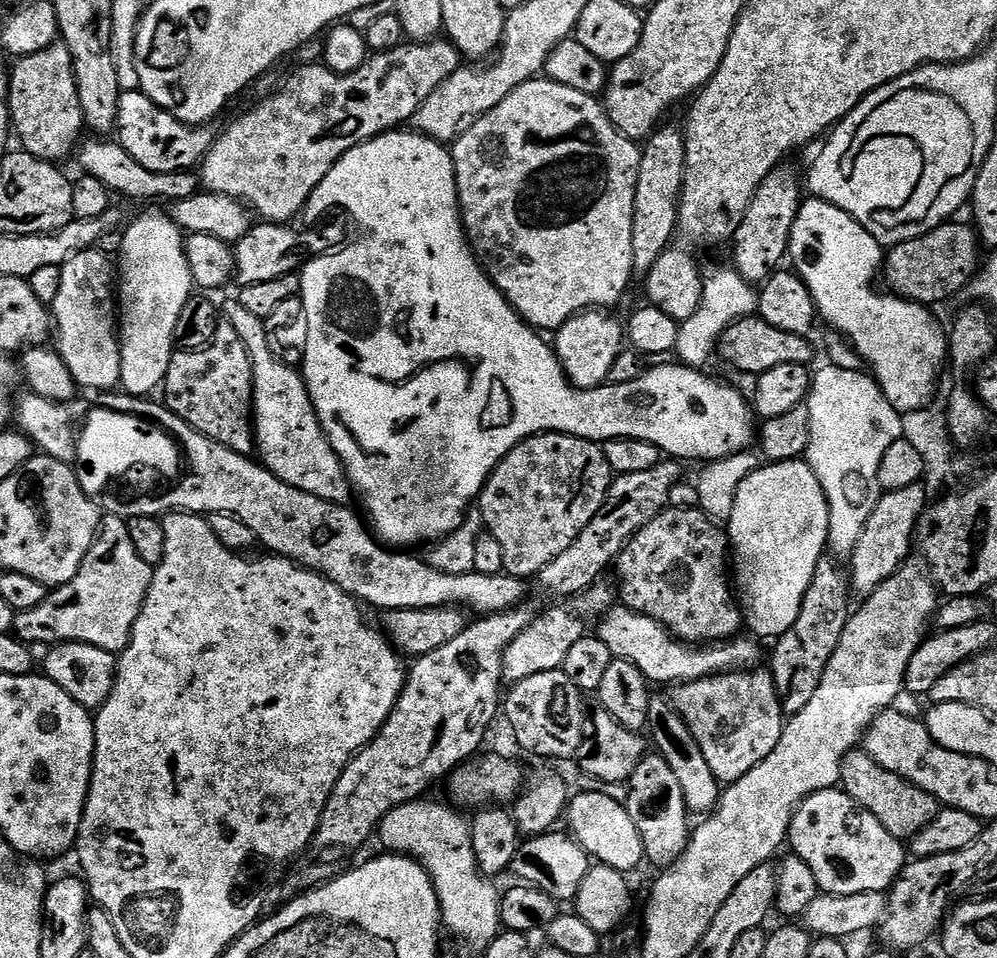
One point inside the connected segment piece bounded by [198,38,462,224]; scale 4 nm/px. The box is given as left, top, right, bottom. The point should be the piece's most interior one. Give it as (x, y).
(271, 158)

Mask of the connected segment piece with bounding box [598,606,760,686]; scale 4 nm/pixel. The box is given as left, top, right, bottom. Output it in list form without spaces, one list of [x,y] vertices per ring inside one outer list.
[[[623,606],[609,607],[602,619],[604,621],[600,624],[598,635],[602,642],[606,642],[606,650],[610,650],[613,658],[630,662],[630,666],[638,666],[652,686],[688,684],[692,680],[717,676],[719,672],[747,672],[759,665],[756,664],[760,660],[760,648],[756,645],[759,643],[744,634],[714,644],[689,646],[654,622],[654,618],[646,618],[646,614],[638,614]]]

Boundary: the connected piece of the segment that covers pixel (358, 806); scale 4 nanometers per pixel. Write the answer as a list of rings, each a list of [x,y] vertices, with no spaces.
[[[532,598],[525,599],[519,608],[511,608],[509,612],[493,612],[490,616],[480,616],[473,619],[466,630],[462,630],[462,634],[458,634],[458,638],[453,638],[450,642],[446,642],[446,646],[442,646],[438,650],[434,650],[434,654],[426,654],[425,656],[417,656],[411,661],[410,667],[406,672],[404,689],[400,691],[398,702],[394,706],[394,710],[390,714],[390,718],[386,718],[386,722],[382,726],[382,730],[378,735],[362,749],[357,752],[355,758],[346,766],[346,770],[342,774],[342,778],[338,778],[338,782],[334,786],[334,790],[330,794],[330,798],[326,802],[326,806],[320,815],[320,825],[316,827],[316,835],[314,837],[315,847],[320,848],[360,848],[368,839],[373,839],[374,833],[379,829],[380,823],[384,815],[390,810],[394,810],[398,806],[408,804],[412,800],[421,799],[425,795],[424,792],[431,786],[435,780],[443,781],[455,768],[461,764],[473,759],[481,751],[480,748],[484,744],[484,735],[488,732],[488,727],[492,724],[492,719],[498,716],[498,709],[502,704],[502,688],[500,692],[500,684],[504,677],[504,651],[510,646],[510,642],[514,638],[518,638],[518,634],[522,634],[522,630],[526,630],[526,626],[530,626],[535,622],[537,616],[542,611],[542,605]]]

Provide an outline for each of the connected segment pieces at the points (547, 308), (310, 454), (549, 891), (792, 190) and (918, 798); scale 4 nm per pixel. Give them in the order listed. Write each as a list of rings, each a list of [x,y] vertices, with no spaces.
[[[537,78],[518,86],[509,96],[502,98],[494,110],[479,116],[451,145],[452,161],[456,171],[456,193],[460,199],[460,218],[464,222],[464,234],[472,246],[476,259],[488,277],[496,283],[496,289],[508,299],[509,304],[537,330],[555,330],[572,316],[589,310],[612,310],[624,296],[628,283],[634,280],[634,190],[638,186],[638,166],[641,145],[624,136],[612,125],[604,112],[603,103],[597,97],[582,94],[582,90],[570,90],[547,78]]]
[[[232,298],[228,304],[226,319],[238,330],[244,339],[246,350],[252,359],[252,415],[256,433],[255,451],[260,452],[259,459],[264,467],[269,468],[275,476],[282,478],[306,494],[314,494],[334,504],[344,504],[350,488],[346,483],[344,466],[330,442],[324,437],[324,427],[316,416],[310,402],[310,394],[304,385],[304,377],[296,368],[286,366],[270,354],[266,346],[264,321],[254,318],[250,310],[240,305],[239,299]]]
[[[553,830],[540,836],[527,837],[516,849],[510,872],[517,876],[515,879],[519,883],[534,887],[557,902],[572,902],[576,899],[582,878],[586,878],[589,867],[590,857],[584,847],[572,839],[567,831]]]
[[[787,166],[775,168],[762,182],[762,186],[758,186],[746,210],[746,218],[742,218],[742,226],[738,226],[731,245],[734,271],[749,284],[763,285],[779,265],[776,263],[788,256],[788,239],[801,203],[800,180]]]
[[[853,750],[842,758],[839,787],[859,808],[874,814],[874,818],[878,818],[878,822],[882,822],[882,826],[886,826],[886,830],[890,830],[890,834],[894,834],[894,838],[901,842],[911,841],[918,830],[922,830],[935,818],[938,811],[938,801],[931,792],[878,766],[878,762],[874,762],[874,758],[870,758],[863,750]]]

